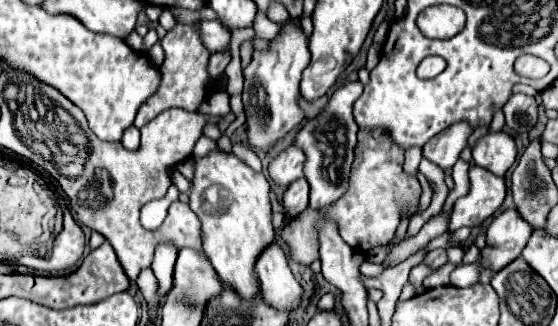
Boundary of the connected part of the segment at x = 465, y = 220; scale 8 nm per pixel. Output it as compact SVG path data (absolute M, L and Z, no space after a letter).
M470 166L468 178L470 178L468 194L458 198L450 212L448 228L452 232L462 226L468 228L480 226L500 208L506 196L504 178L498 178L480 166Z

